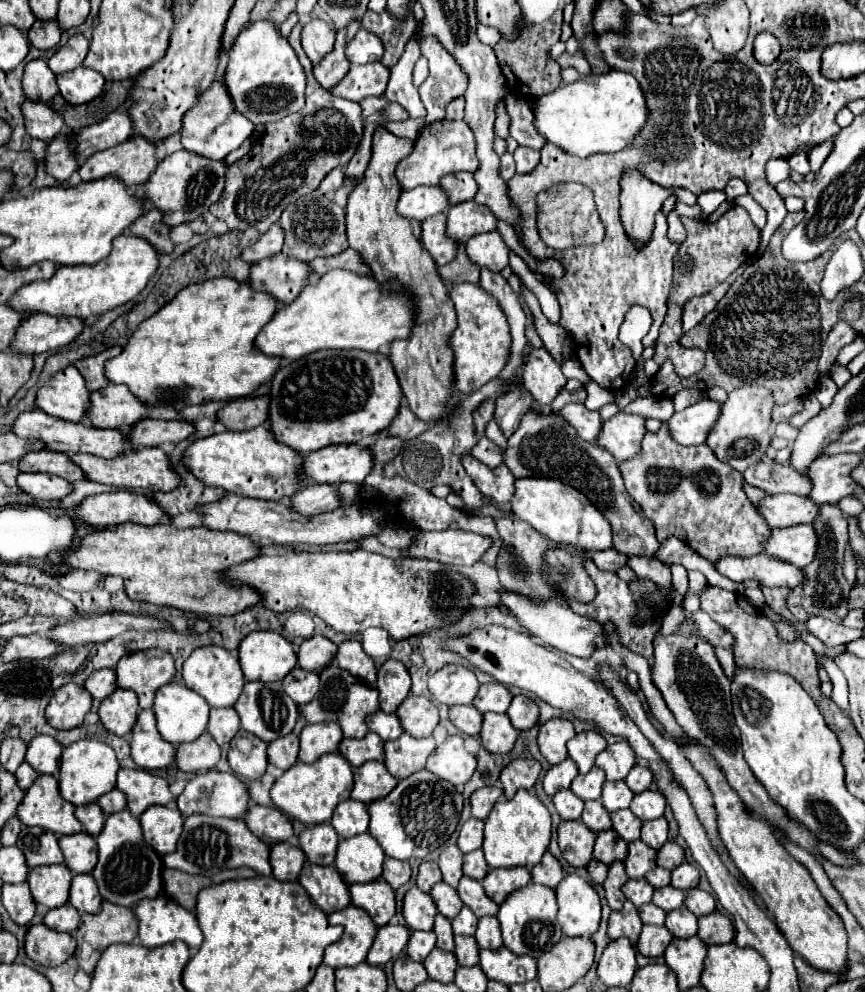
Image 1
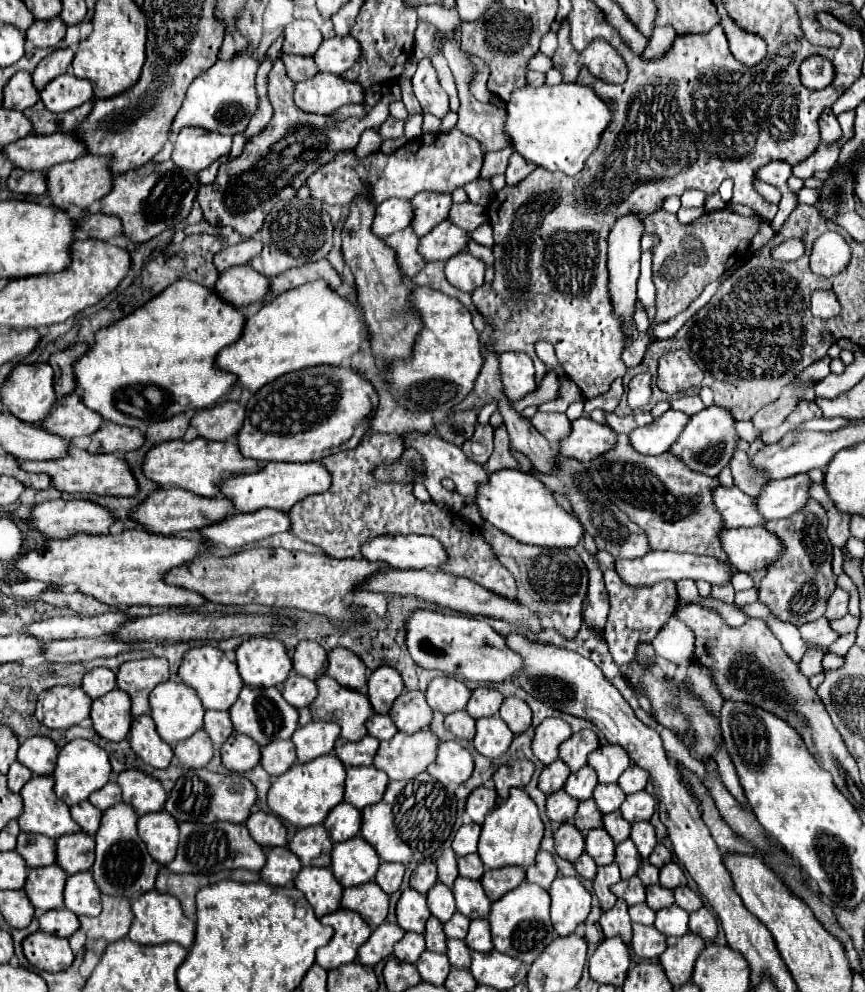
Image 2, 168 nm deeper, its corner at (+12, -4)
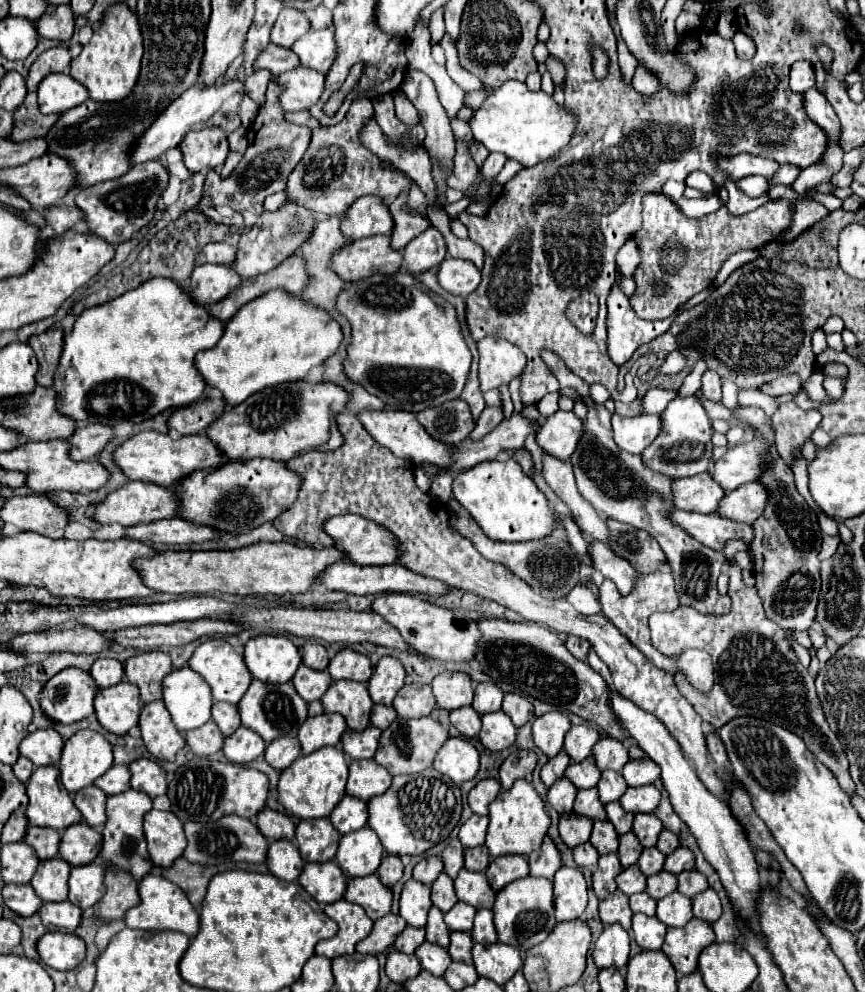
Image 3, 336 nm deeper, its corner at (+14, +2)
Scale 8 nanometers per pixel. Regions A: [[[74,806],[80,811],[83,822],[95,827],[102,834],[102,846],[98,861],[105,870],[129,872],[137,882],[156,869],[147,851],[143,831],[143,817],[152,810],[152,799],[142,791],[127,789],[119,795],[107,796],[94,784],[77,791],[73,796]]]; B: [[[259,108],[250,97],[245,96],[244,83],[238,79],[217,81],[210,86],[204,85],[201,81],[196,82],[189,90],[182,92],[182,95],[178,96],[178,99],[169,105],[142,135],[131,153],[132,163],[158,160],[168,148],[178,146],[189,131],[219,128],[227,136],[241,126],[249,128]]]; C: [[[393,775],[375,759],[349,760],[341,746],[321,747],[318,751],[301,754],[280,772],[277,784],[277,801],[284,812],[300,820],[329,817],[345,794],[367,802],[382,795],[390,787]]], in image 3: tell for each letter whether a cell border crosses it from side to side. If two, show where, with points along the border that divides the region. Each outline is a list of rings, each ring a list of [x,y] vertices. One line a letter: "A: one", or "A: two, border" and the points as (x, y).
A: two, border (107, 796), (104, 810), (105, 821), (100, 830)
B: two, border (245, 96), (239, 103), (239, 118), (242, 125)
C: two, border (350, 761), (348, 763), (348, 776), (344, 785), (345, 793)

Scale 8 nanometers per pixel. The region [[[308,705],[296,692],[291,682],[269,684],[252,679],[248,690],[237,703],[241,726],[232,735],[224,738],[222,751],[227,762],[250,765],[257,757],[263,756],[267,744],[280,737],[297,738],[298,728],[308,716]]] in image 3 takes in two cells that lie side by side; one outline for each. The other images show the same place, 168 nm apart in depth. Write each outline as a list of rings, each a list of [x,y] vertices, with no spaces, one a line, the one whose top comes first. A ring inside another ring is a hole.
[[[252,679],[248,690],[237,703],[241,726],[256,731],[265,744],[270,744],[280,737],[297,738],[298,728],[302,726],[308,716],[308,705],[296,692],[291,682],[269,684],[258,679]]]
[[[240,726],[232,735],[224,738],[222,751],[227,762],[250,765],[254,759],[263,756],[266,747],[267,744],[256,731]]]

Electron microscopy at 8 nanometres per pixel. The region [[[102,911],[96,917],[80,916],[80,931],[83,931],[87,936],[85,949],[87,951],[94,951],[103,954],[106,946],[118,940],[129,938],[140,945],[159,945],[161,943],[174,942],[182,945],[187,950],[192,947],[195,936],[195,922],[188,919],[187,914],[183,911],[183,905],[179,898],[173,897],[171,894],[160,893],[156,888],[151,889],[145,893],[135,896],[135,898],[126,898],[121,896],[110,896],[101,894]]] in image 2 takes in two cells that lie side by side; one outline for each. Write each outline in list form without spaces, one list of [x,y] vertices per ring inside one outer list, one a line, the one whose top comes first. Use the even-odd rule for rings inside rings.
[[[156,888],[135,896],[131,900],[131,909],[134,913],[127,938],[140,945],[159,945],[174,942],[182,945],[187,950],[192,947],[195,936],[195,922],[188,919],[183,911],[179,898],[171,894],[160,893]]]
[[[101,894],[102,911],[96,917],[80,916],[80,931],[87,936],[85,949],[103,954],[106,946],[127,938],[134,913],[131,898]]]

